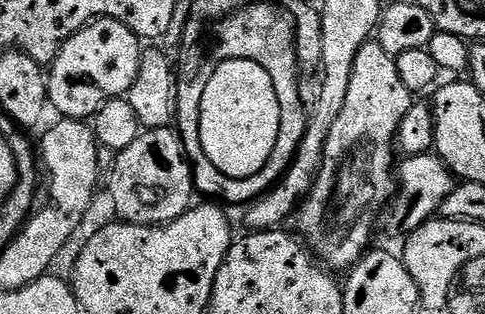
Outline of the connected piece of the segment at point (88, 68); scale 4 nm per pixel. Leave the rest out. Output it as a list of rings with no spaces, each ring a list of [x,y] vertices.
[[[98,18],[71,35],[48,67],[49,106],[57,109],[62,119],[92,119],[103,103],[128,95],[139,72],[143,53],[142,39],[122,22]]]

